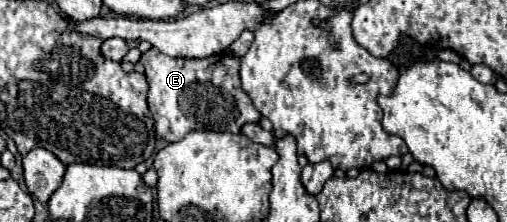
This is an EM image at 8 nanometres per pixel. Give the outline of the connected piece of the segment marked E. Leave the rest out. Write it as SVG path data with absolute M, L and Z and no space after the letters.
M155 48L141 54L149 82L149 110L155 120L155 132L167 142L177 142L191 130L215 130L239 134L243 124L259 122L261 112L253 106L239 82L239 56L213 54L201 60L171 58Z

